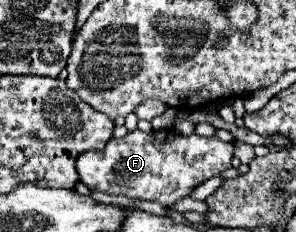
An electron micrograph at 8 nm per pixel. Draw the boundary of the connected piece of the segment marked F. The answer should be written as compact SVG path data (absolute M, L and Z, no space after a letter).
M134 130L124 138L112 138L106 142L104 150L84 152L78 156L76 170L80 180L90 190L100 190L114 196L158 200L160 204L172 206L178 198L188 196L194 186L232 168L232 152L234 146L222 142L216 136L180 136L174 130L154 130L144 134Z

